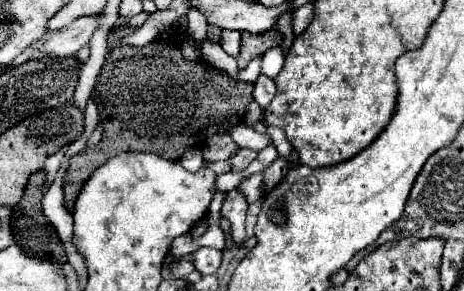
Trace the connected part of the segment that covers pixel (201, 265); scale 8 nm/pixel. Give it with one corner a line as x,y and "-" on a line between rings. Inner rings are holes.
199,248
191,256
193,256
193,266
202,275
209,275
219,268
223,254
219,250
215,250
215,248

